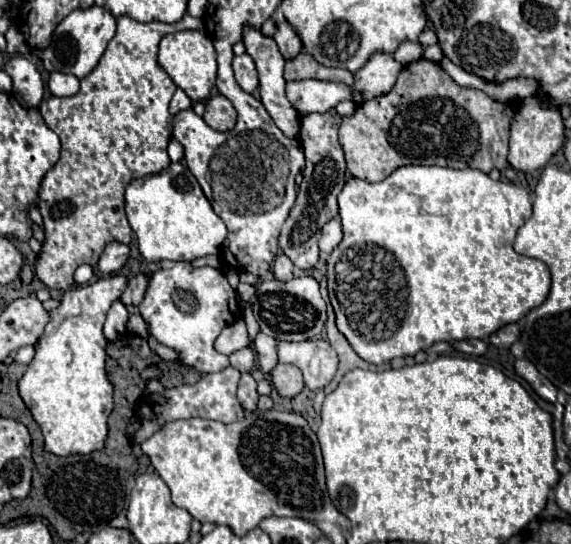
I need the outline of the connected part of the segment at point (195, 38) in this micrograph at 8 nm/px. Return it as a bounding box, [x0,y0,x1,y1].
[159,31,217,101]

